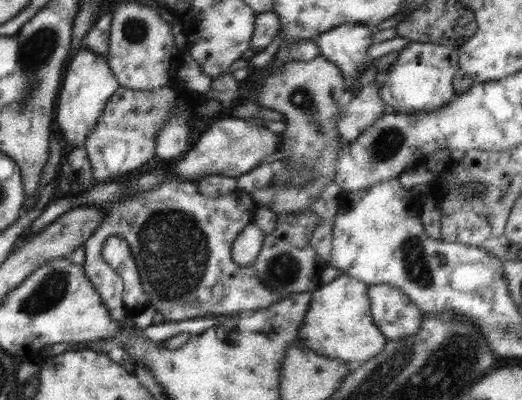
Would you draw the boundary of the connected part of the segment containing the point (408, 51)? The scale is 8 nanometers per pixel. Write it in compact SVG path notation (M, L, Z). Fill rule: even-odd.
M410 41L397 53L396 61L383 75L385 84L379 93L386 106L398 113L434 112L456 95L453 74L459 69L459 50L449 45Z

